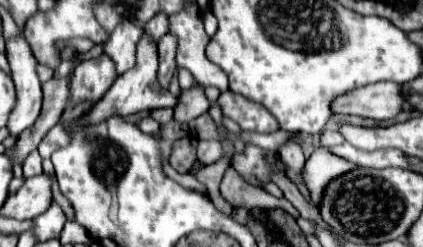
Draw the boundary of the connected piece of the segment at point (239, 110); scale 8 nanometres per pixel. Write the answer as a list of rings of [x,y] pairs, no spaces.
[[[226,90],[220,94],[218,102],[222,106],[222,114],[238,122],[242,130],[256,130],[256,132],[278,130],[276,118],[264,106],[244,98],[242,94],[234,94]]]

